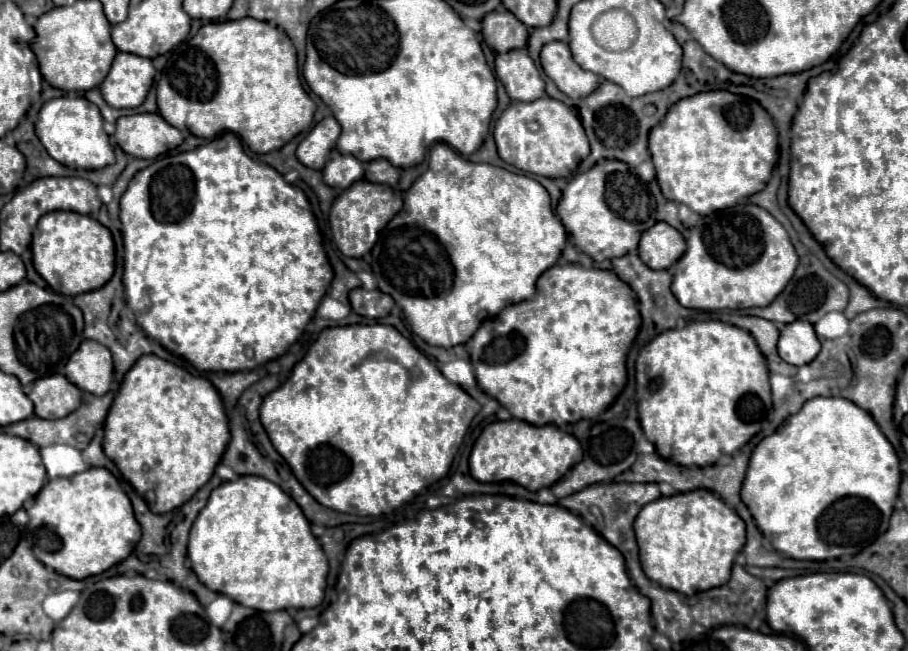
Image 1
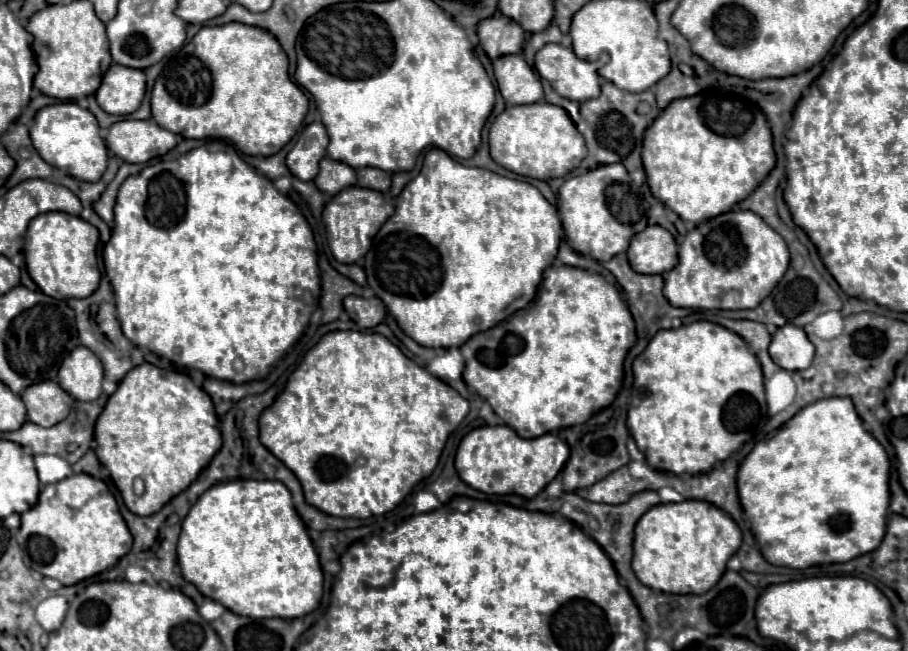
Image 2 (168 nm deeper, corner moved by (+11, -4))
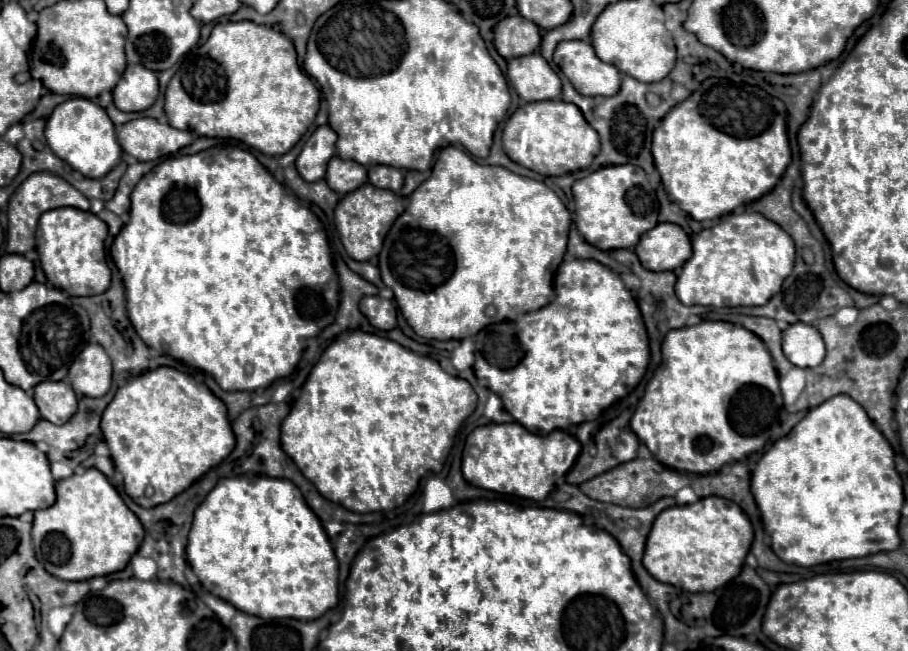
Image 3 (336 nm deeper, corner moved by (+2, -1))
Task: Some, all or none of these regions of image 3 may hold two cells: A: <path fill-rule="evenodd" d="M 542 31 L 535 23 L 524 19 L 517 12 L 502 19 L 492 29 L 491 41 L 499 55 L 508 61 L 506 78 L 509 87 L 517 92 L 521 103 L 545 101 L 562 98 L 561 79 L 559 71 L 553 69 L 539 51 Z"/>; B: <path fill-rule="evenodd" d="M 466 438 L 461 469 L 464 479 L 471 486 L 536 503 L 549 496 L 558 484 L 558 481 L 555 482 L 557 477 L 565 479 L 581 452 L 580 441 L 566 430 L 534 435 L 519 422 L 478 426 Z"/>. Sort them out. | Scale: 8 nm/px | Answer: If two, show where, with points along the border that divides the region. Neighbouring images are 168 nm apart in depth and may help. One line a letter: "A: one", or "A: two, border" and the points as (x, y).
A: two, border (538, 51), (515, 56), (507, 60)
B: one

